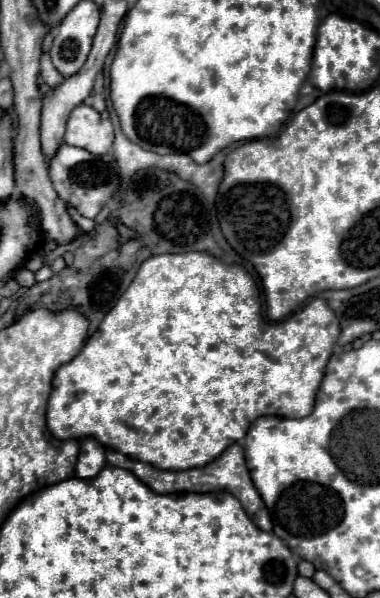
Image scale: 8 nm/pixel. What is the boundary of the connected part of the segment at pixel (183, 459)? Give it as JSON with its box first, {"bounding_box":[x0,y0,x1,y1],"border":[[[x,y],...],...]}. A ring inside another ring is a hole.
{"bounding_box":[46,251,340,471],"border":[[[202,251],[152,255],[140,265],[130,287],[122,293],[122,297],[116,301],[112,311],[108,311],[98,331],[86,341],[82,351],[72,361],[56,369],[54,379],[52,379],[52,393],[48,399],[48,413],[46,413],[48,429],[56,439],[62,439],[62,441],[94,437],[102,445],[112,447],[134,459],[144,459],[144,463],[152,463],[158,469],[182,471],[188,467],[202,467],[204,463],[210,463],[212,459],[216,459],[216,455],[220,455],[228,445],[240,441],[246,435],[250,423],[262,415],[278,415],[278,417],[310,415],[314,407],[316,391],[324,377],[324,369],[332,355],[338,335],[340,335],[338,317],[328,307],[328,303],[320,297],[312,299],[304,309],[296,311],[288,319],[278,321],[278,323],[268,323],[268,319],[262,315],[262,309],[260,309],[258,285],[254,277],[242,265],[238,265],[238,271],[236,271],[224,261],[218,261],[210,253],[202,253]]]}

